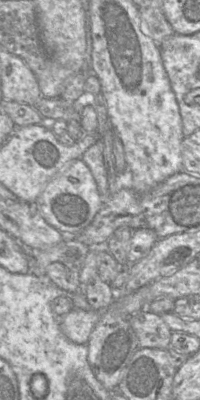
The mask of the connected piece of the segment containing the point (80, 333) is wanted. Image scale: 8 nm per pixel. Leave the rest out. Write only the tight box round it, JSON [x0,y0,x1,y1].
[60,308,102,344]

